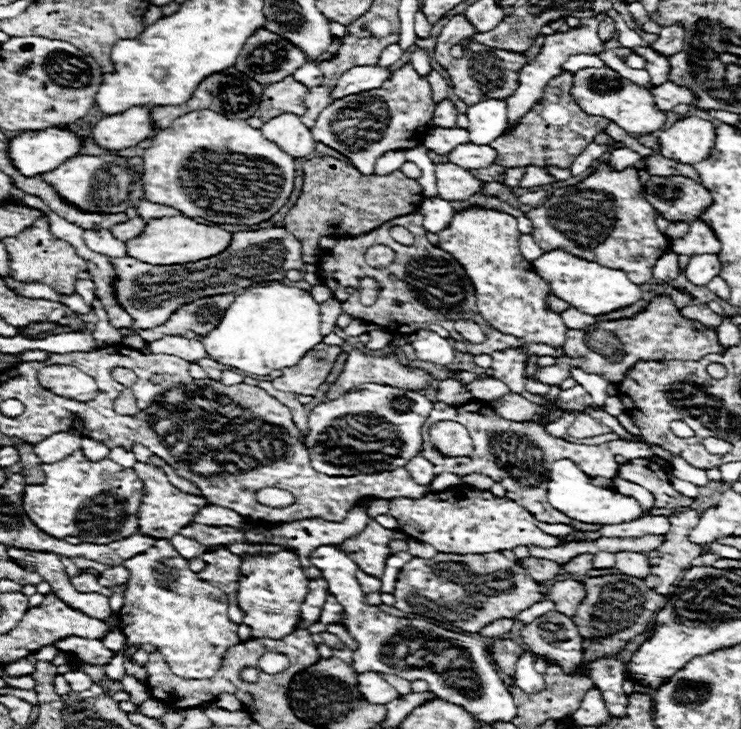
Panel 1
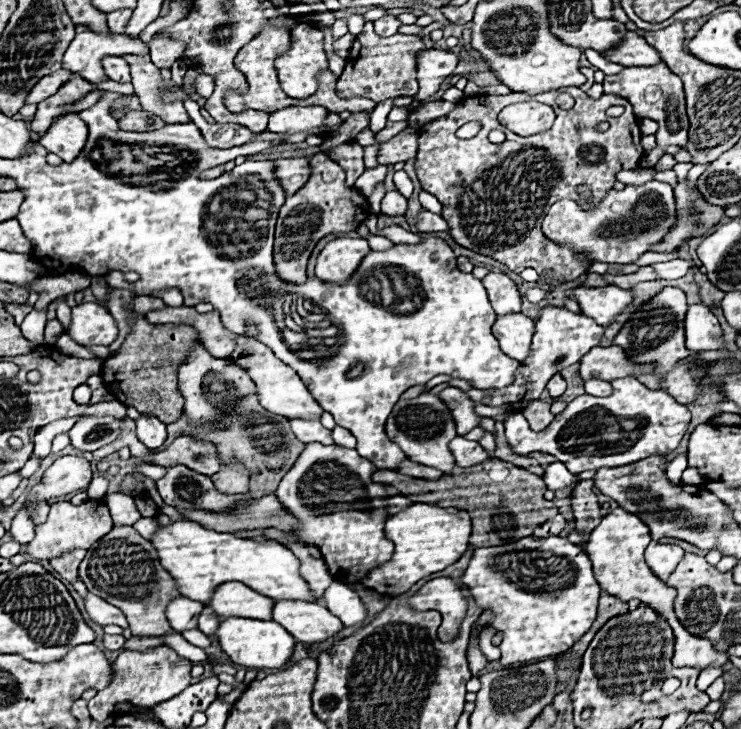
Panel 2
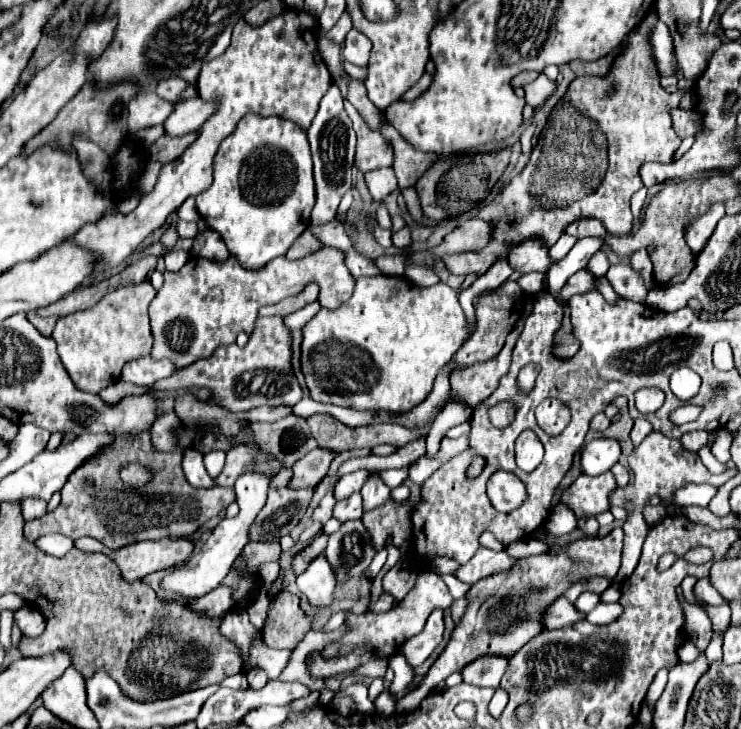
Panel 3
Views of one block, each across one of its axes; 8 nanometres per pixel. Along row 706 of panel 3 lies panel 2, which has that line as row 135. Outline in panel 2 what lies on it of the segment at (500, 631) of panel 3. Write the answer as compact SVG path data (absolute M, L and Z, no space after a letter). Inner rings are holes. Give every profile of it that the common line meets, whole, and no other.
M406 128L404 132L400 132L398 136L394 136L392 140L380 144L380 150L378 150L378 164L396 164L396 162L406 162L410 158L416 156L416 140L418 140L418 134L414 128Z

